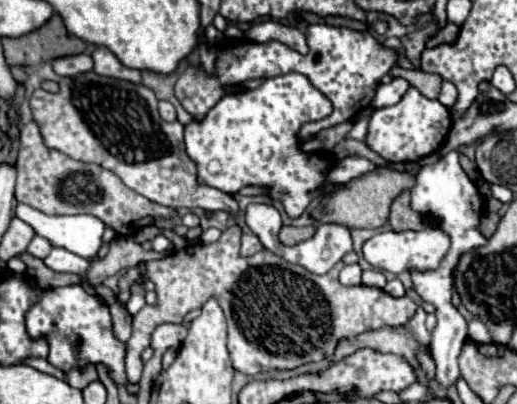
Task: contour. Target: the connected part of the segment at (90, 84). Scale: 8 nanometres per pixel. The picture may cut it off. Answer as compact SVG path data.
M88 71L76 77L62 77L60 91L56 95L44 89L36 89L30 97L30 109L34 121L40 125L44 143L50 149L58 149L78 161L102 165L104 169L116 173L130 189L148 197L150 201L158 205L176 207L176 209L200 207L200 209L214 209L214 211L222 209L232 215L238 213L238 203L228 193L222 193L212 187L196 185L196 165L188 159L184 151L184 127L180 121L168 123L158 115L158 99L154 97L152 89L140 83L102 77L96 75L94 71Z

